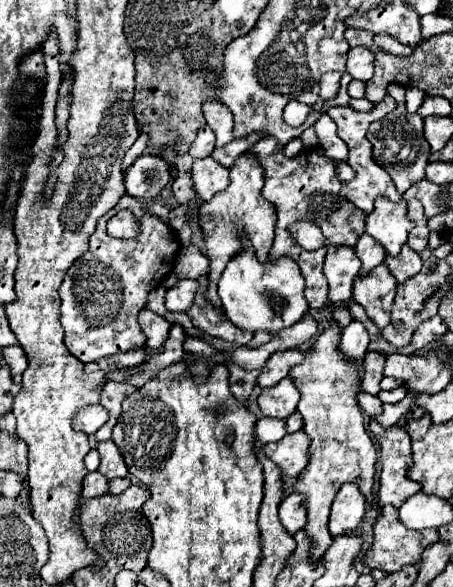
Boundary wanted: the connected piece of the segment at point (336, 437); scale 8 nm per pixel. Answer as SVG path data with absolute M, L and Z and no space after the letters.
M330 321L324 323L324 331L316 337L316 343L310 351L306 351L306 359L292 367L290 379L300 391L298 411L304 417L304 431L312 437L310 463L300 473L294 491L304 493L308 497L308 523L306 533L314 541L312 559L320 559L324 549L332 545L332 537L328 533L328 515L334 495L344 483L360 485L360 491L366 497L366 503L380 511L378 499L374 497L374 475L376 475L376 447L372 437L364 427L362 409L358 407L356 393L360 387L358 367L352 361L346 361L338 351L342 329Z

